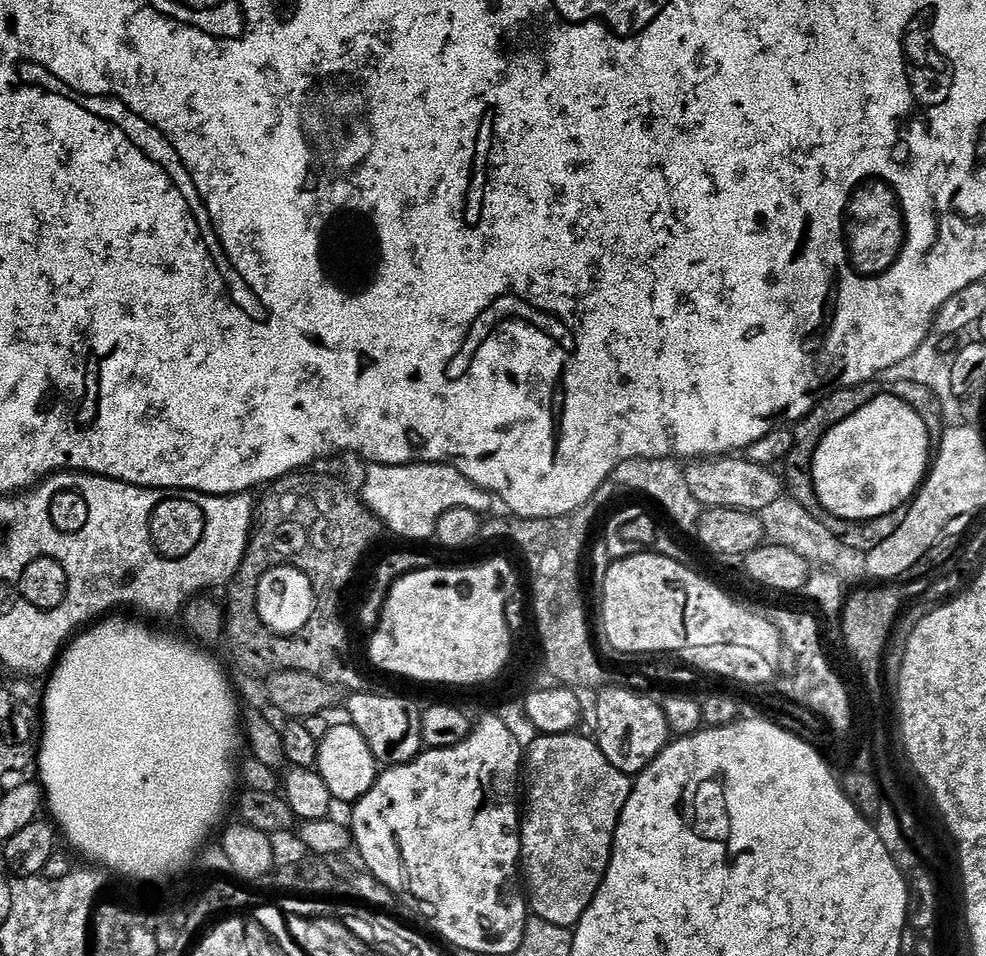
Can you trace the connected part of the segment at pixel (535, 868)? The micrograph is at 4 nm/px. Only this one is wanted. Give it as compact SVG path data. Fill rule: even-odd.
M540 735L535 739L536 748L531 750L536 788L532 788L532 808L528 808L528 824L524 824L523 832L524 864L530 882L528 906L531 915L571 929L604 879L622 797L629 791L630 780L606 762L606 754L587 735L576 740L576 756L568 748L568 760L548 760L560 744L556 740L548 744Z

